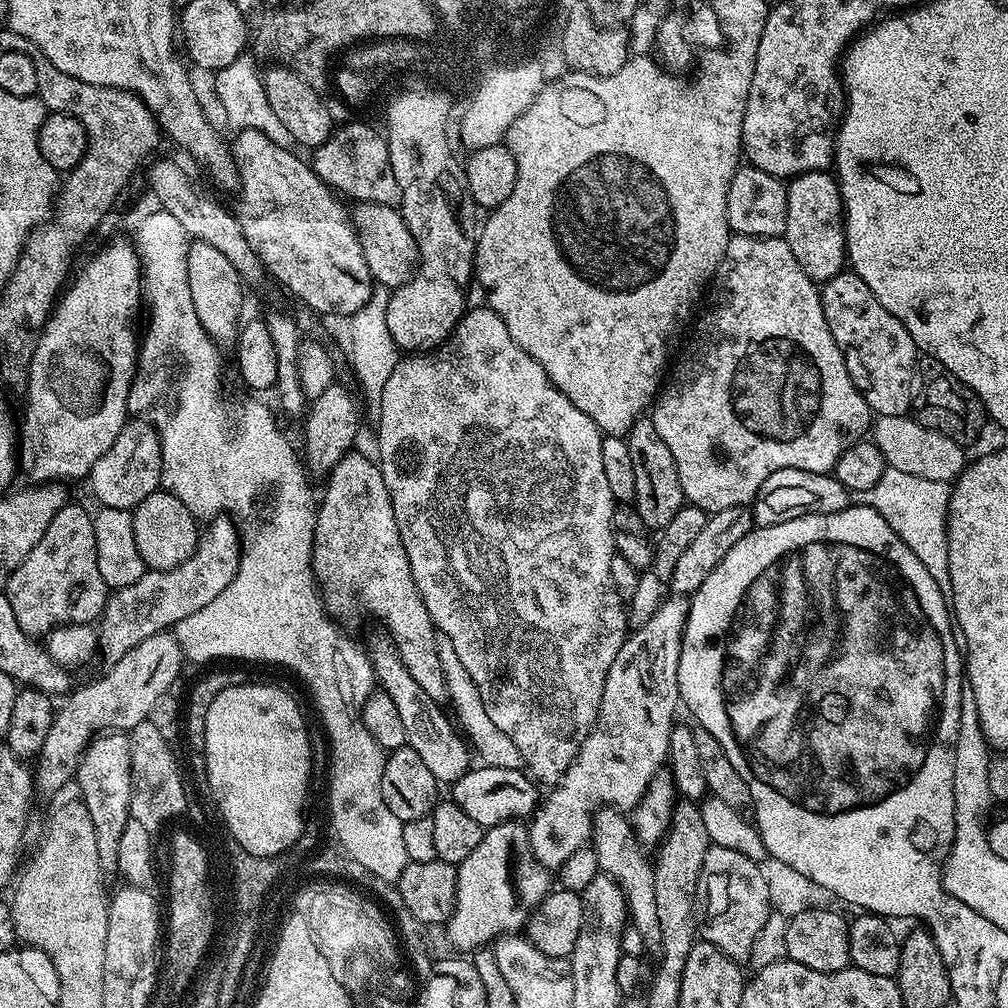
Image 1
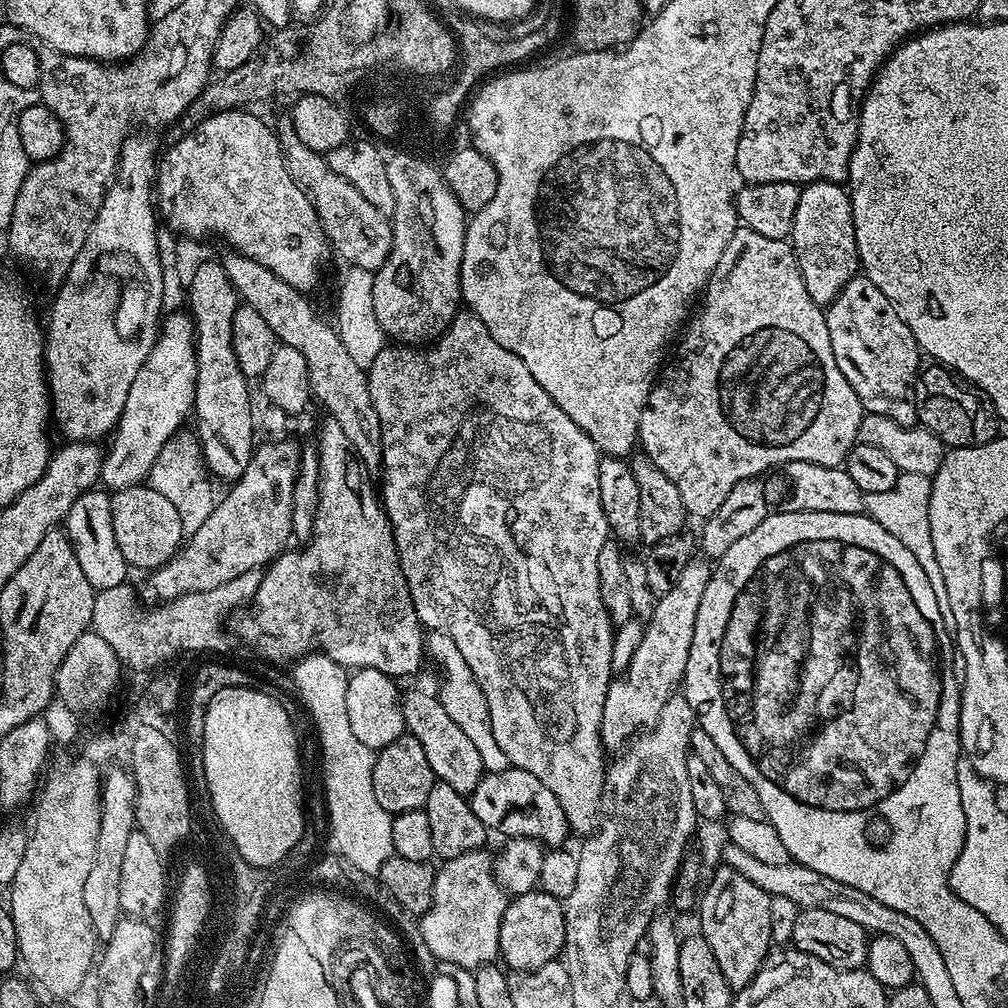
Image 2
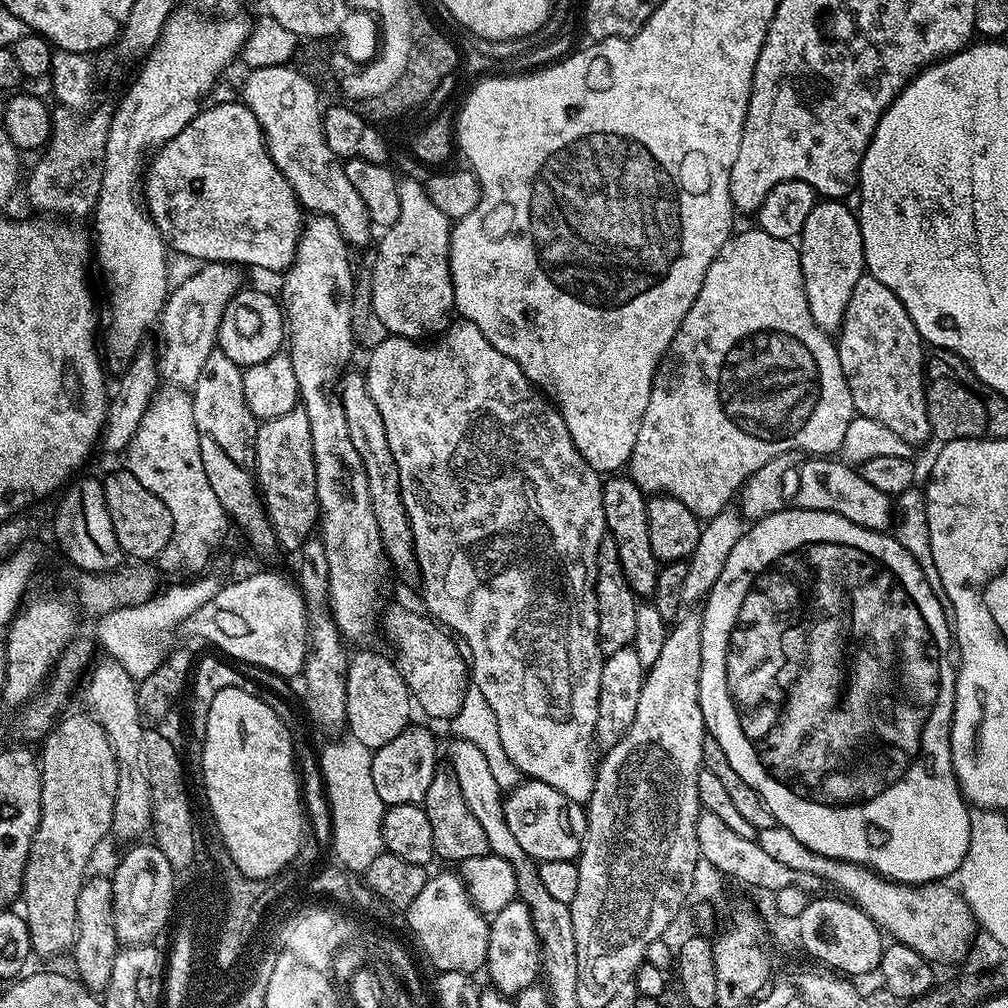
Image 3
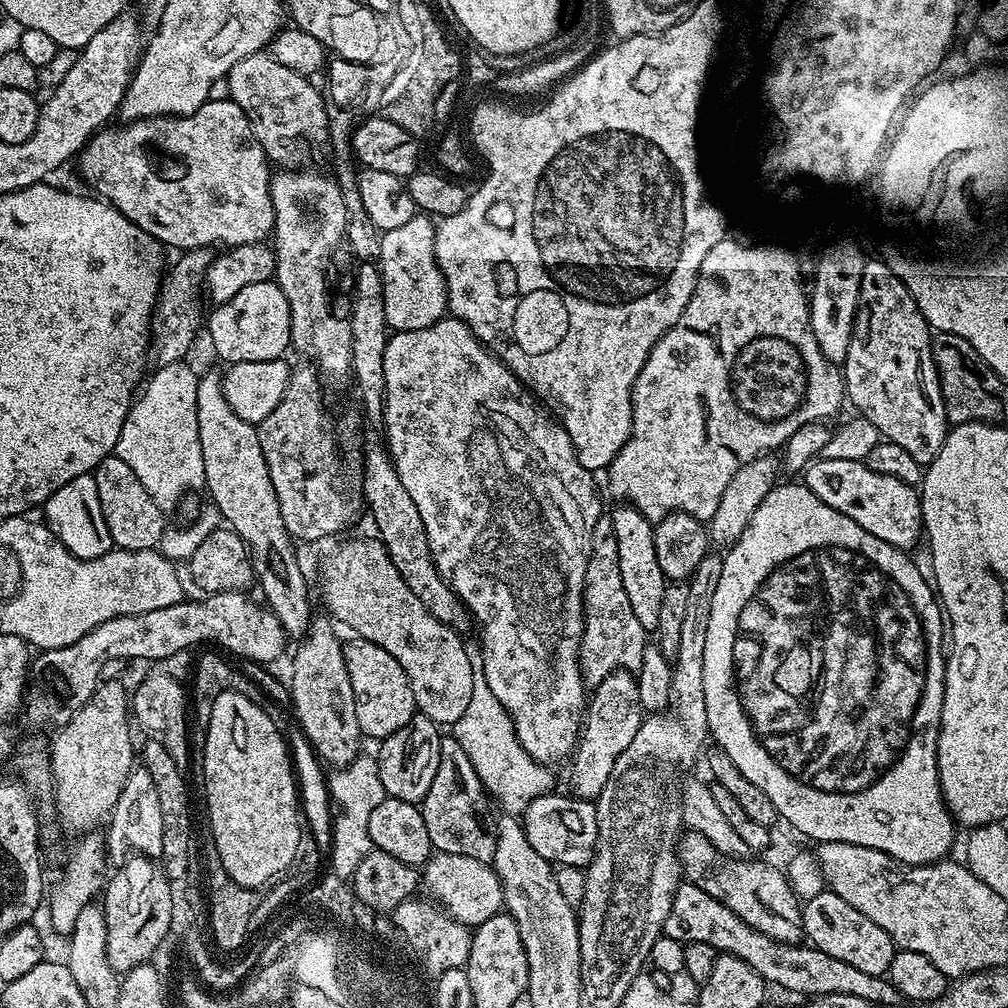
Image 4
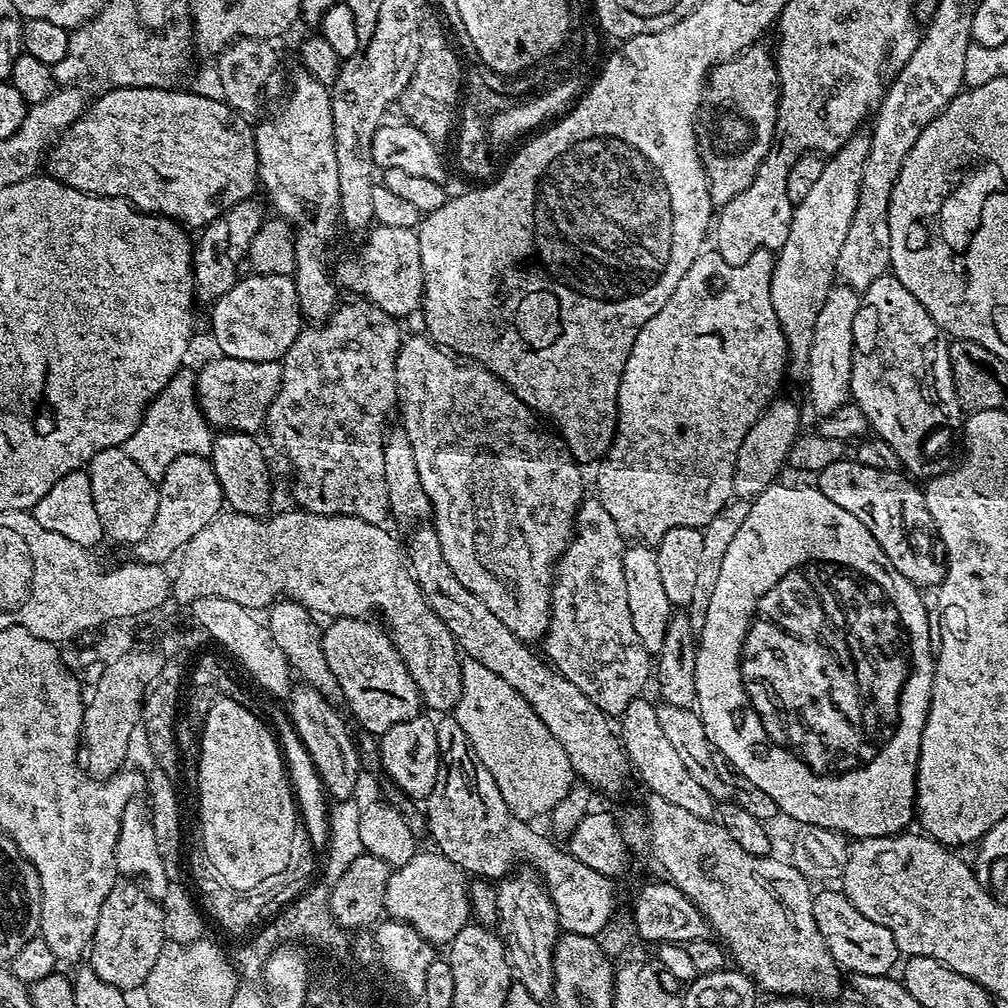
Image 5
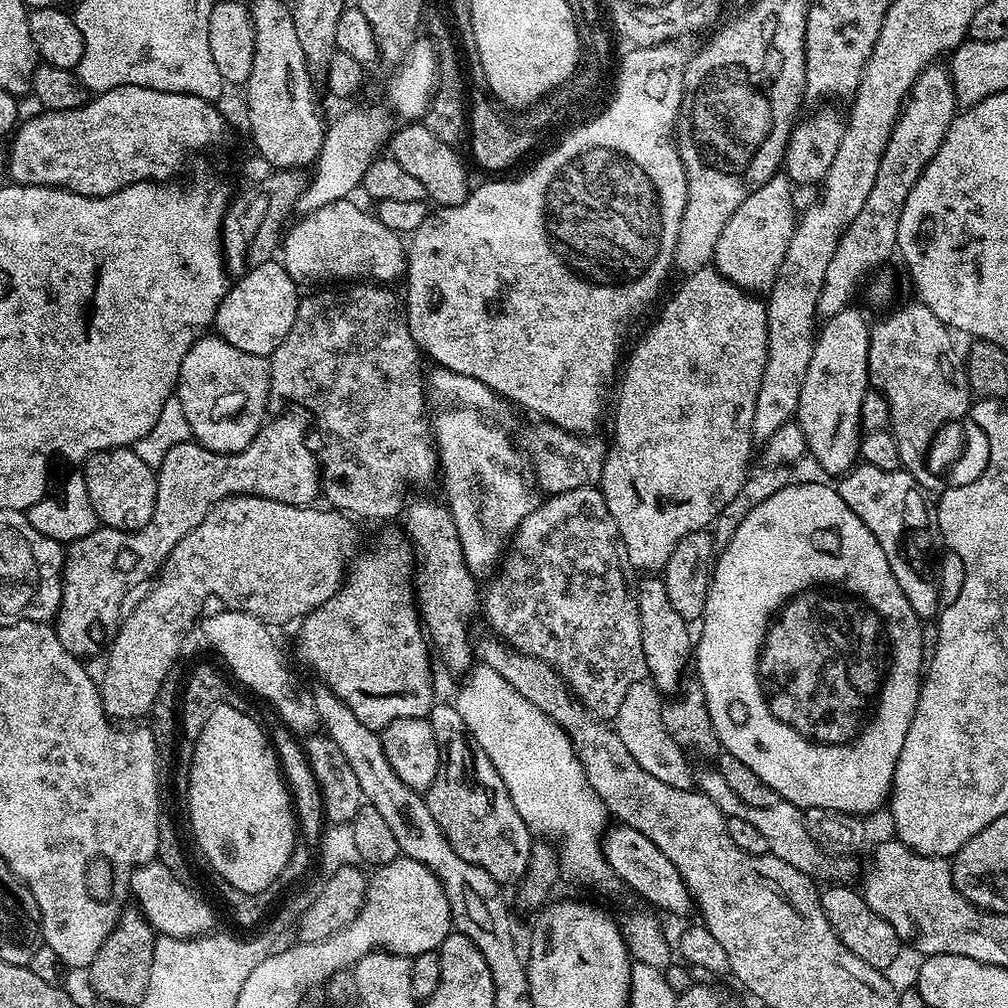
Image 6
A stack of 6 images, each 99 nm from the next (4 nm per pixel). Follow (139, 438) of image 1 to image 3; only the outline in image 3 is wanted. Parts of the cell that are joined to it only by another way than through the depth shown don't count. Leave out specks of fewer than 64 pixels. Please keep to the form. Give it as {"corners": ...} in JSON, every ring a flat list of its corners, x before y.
{"corners":[[223,262,219,264,205,263,197,268,200,269,193,276,186,277,177,288,175,285,169,291,168,300,160,312,158,321,158,332,160,328,161,340,161,344,158,344,159,379,183,390,191,390,196,385,198,374,202,374,202,365,206,363,206,358,210,358,210,354,217,351,216,335,220,329,222,314,233,296,242,288,242,283,240,284,241,269,235,264,225,264]]}

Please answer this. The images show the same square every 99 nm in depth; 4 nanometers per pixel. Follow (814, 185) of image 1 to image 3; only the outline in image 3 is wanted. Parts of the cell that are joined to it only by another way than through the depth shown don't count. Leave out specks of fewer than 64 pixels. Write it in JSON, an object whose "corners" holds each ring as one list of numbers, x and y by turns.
{"corners":[[821,199,810,212,798,237,800,265,806,290,806,302,810,306,810,318,818,322,820,329,829,334,839,333,846,306,850,306,850,294,858,278,866,275,862,230,857,213,836,200]]}

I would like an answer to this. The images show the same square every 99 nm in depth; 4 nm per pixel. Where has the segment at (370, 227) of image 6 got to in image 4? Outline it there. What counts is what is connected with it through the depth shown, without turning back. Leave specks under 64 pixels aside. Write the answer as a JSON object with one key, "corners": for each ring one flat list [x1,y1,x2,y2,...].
{"corners":[[417,214,410,218,410,222,398,226,398,230,380,236,378,267,389,329,398,332,422,330,445,319,448,291,434,254,435,237,436,224,424,214]]}

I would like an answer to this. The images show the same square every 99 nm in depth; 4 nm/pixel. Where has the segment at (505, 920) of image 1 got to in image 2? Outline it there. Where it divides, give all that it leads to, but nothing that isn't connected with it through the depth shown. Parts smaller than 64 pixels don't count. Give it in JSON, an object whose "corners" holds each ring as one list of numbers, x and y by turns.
{"corners":[[488,850,458,854,436,869,434,898,430,910,419,917,420,933,430,946,430,954,440,964,477,969,493,963,500,954,502,914,509,897,494,875,494,856]]}

